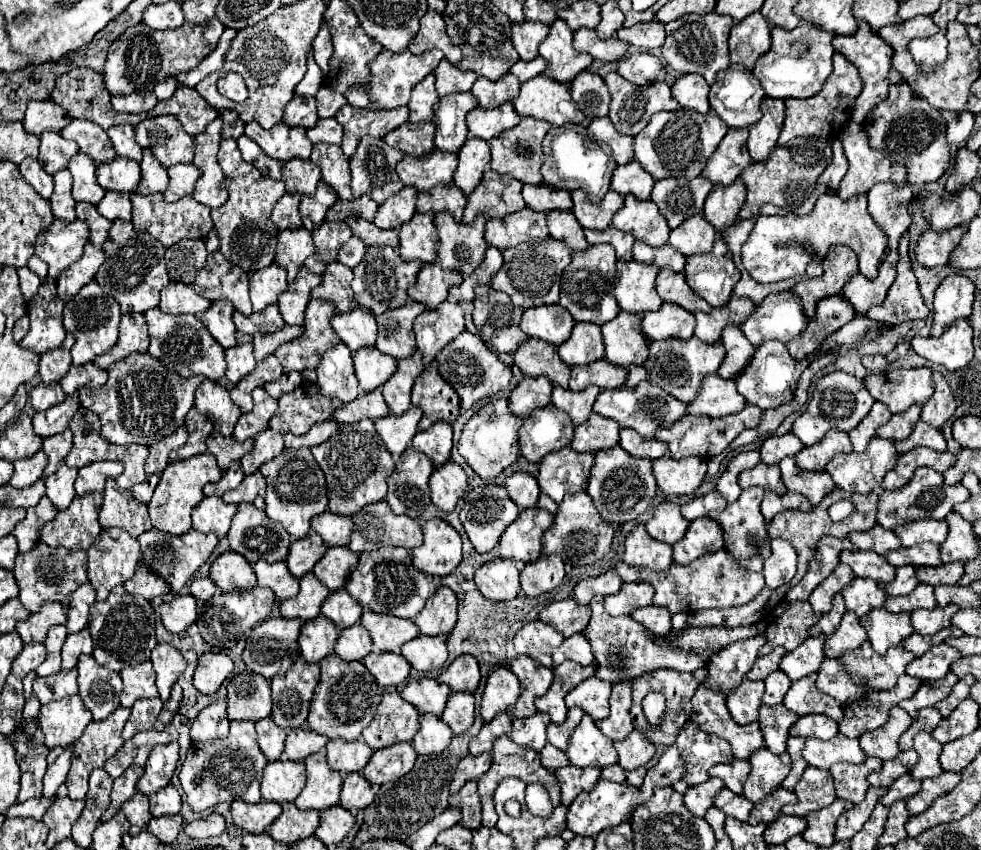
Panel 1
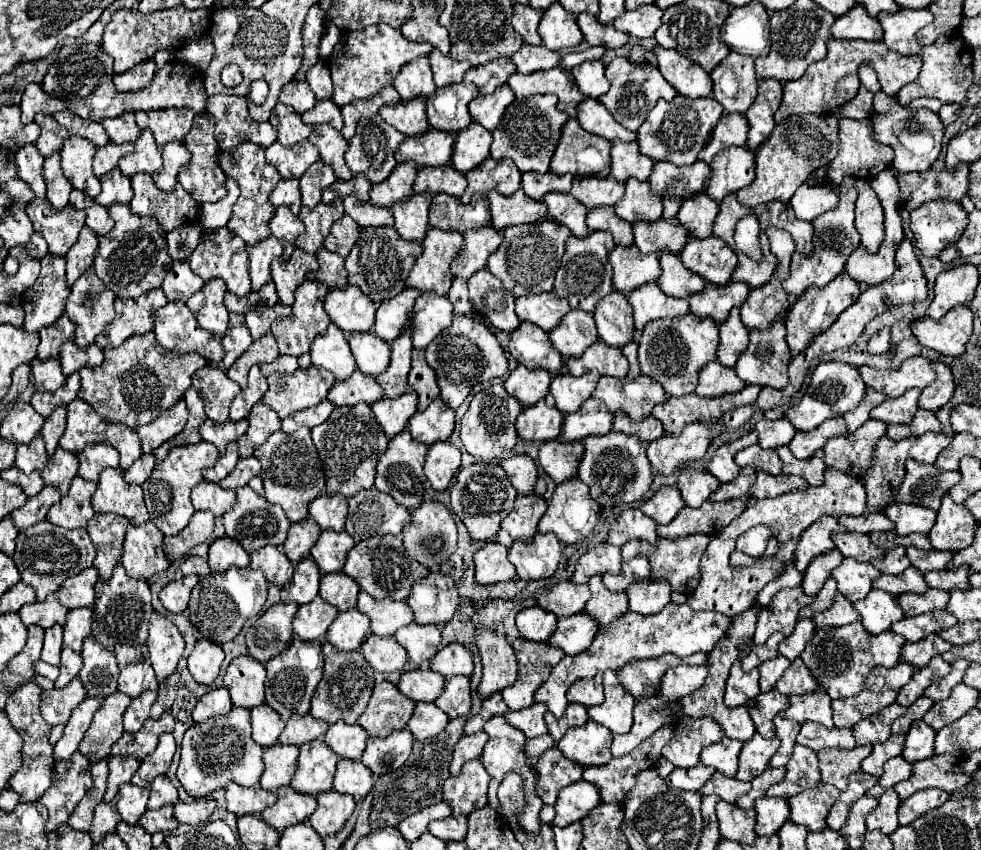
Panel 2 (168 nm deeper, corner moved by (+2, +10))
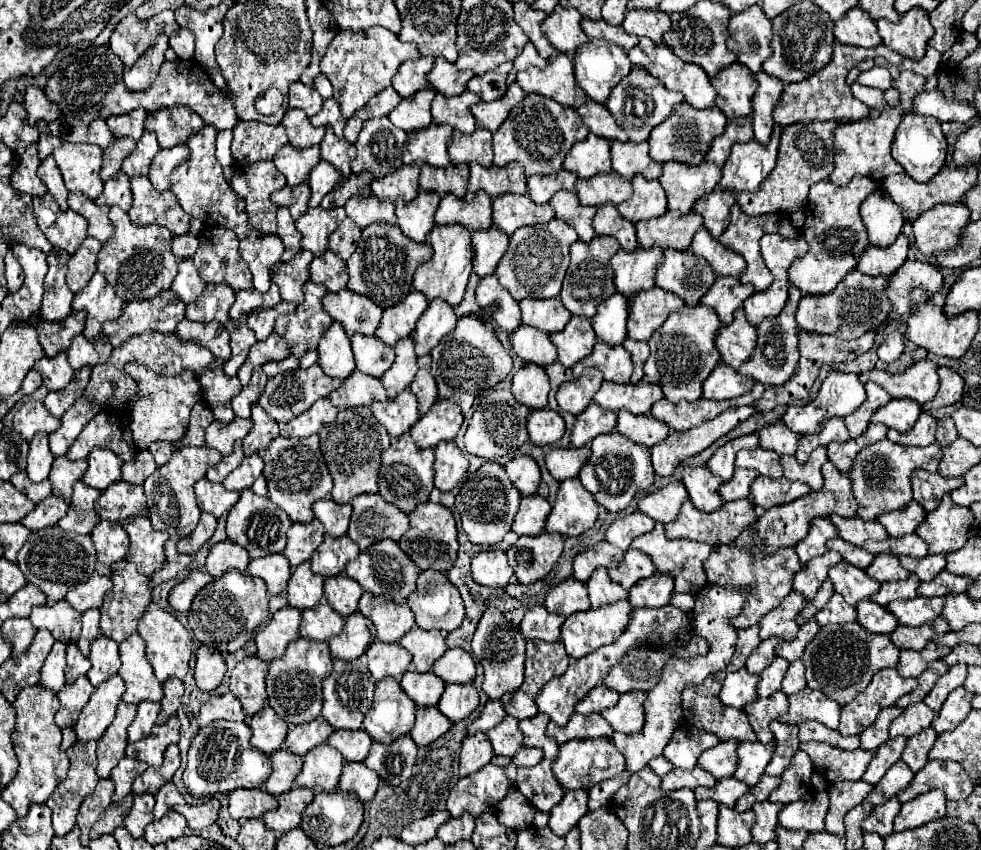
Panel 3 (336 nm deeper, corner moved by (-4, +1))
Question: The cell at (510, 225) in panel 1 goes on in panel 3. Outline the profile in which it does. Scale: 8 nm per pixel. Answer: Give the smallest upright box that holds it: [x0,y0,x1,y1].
[493,195,555,235]

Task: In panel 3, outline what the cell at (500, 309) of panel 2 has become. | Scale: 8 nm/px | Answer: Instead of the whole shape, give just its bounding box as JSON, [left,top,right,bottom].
[475,275,521,333]

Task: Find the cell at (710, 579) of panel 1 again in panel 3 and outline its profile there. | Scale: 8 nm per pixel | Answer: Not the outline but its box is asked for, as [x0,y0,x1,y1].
[631,523,711,595]

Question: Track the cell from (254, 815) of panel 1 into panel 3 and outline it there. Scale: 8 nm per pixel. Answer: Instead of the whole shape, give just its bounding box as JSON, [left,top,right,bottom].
[229,789,277,819]

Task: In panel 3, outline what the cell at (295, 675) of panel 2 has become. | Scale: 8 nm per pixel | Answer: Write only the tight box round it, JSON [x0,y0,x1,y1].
[267,639,331,725]

